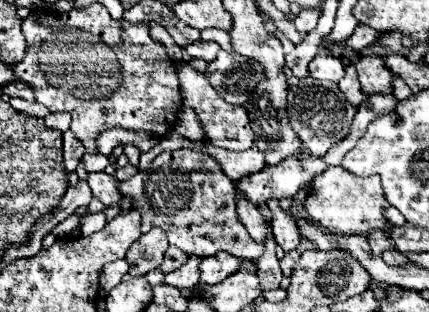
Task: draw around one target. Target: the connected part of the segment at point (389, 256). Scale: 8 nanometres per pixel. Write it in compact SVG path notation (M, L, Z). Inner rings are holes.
M391 248L391 250L387 250L387 252L385 252L381 258L383 258L383 260L387 260L387 264L391 264L391 266L409 264L409 258L407 258L403 252L399 252L397 248Z

